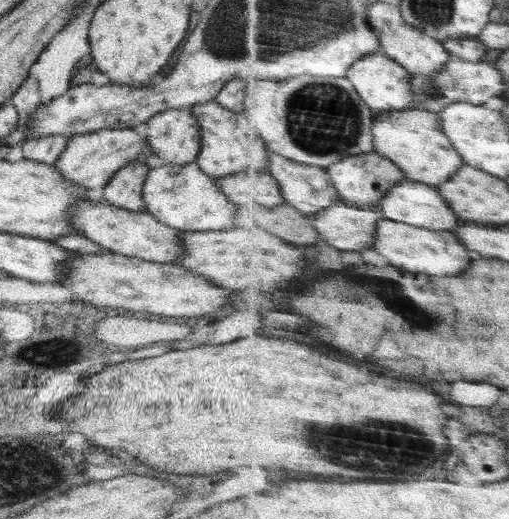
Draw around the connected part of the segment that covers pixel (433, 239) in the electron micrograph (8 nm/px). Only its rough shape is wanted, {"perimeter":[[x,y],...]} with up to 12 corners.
{"perimeter":[[383,218],[374,250],[403,270],[463,274],[480,254],[454,231]]}

